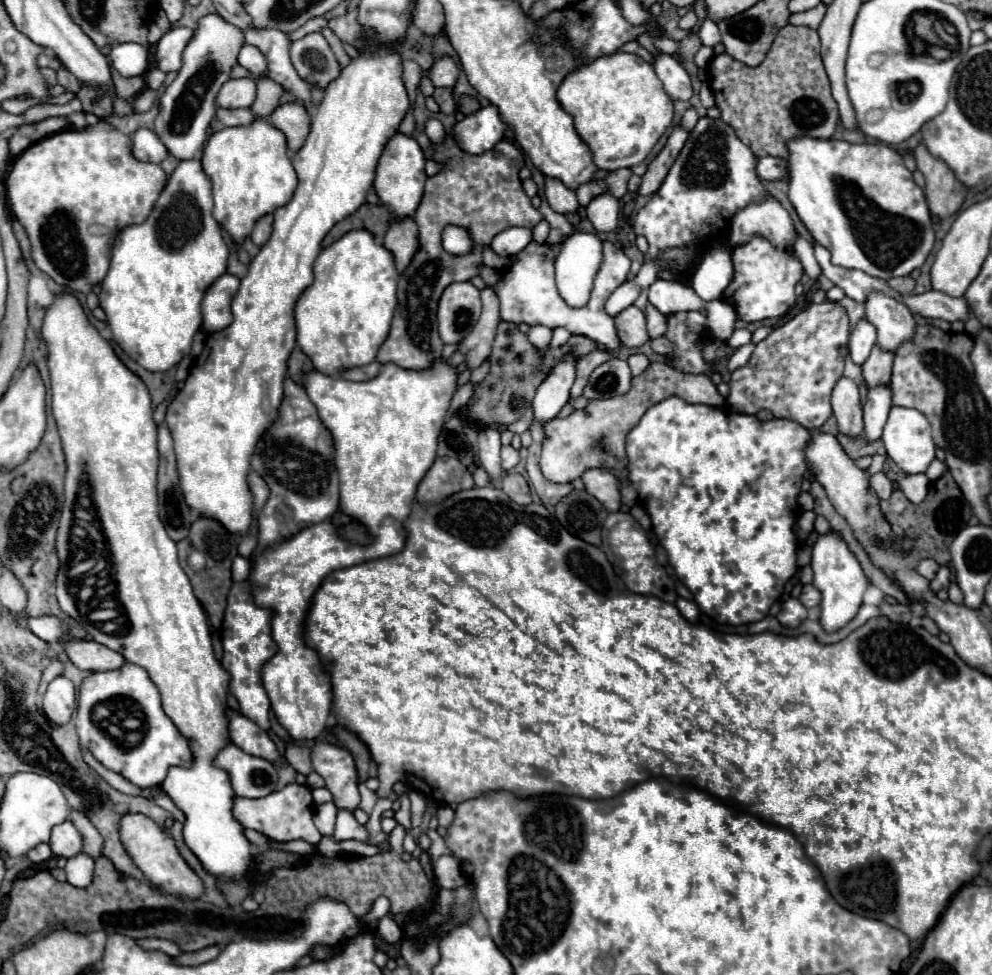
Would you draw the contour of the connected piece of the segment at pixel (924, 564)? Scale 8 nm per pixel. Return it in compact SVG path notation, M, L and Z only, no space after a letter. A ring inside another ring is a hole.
M926 558L926 560L920 560L918 562L918 568L916 568L924 578L928 578L928 580L932 580L934 576L936 576L936 572L938 572L938 564L934 562L934 560L930 560L930 558Z

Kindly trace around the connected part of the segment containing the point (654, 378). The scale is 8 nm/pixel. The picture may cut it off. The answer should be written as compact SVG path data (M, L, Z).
M654 362L650 364L640 376L632 378L632 386L626 394L606 398L606 400L590 400L586 408L574 410L566 418L554 418L544 426L546 438L542 442L542 458L540 468L546 480L556 484L572 482L574 478L582 476L582 468L616 468L622 470L626 466L626 434L638 420L644 416L644 412L670 398L680 396L682 400L690 404L706 404L706 406L724 406L724 398L716 390L714 382L700 374L684 374L672 368L668 362Z

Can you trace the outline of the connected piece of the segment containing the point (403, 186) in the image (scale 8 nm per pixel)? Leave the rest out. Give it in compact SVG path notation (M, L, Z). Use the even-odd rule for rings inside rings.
M398 132L384 146L384 152L382 152L378 168L376 168L374 190L380 196L380 200L392 210L394 216L412 216L416 212L416 208L422 200L424 182L426 182L424 162L426 162L424 152L412 136Z

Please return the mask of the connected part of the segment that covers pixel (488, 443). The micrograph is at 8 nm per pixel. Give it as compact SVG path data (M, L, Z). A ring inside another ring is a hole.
M492 426L482 428L478 432L478 458L482 468L488 472L490 480L496 480L502 476L500 466L500 432Z

